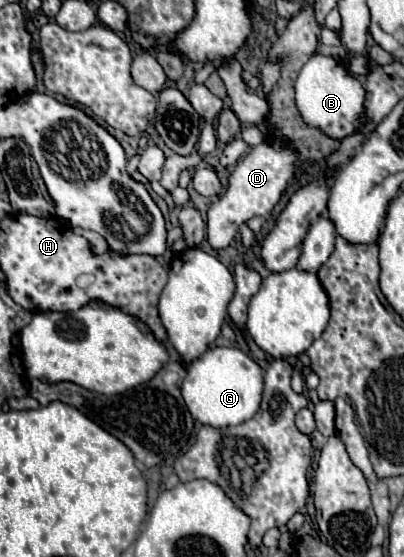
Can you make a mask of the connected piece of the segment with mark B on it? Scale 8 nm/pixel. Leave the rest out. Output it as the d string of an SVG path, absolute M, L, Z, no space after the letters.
M312 55L296 79L296 107L308 125L322 129L332 139L342 139L362 125L364 87L350 75L350 71L332 57Z

